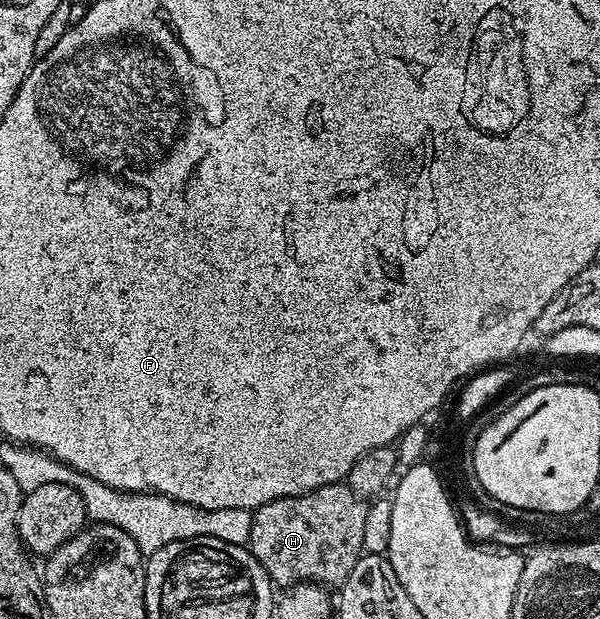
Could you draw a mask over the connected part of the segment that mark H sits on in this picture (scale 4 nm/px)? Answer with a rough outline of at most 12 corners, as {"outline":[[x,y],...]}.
{"outline":[[346,483],[253,512],[247,548],[277,586],[339,587],[369,502]]}

